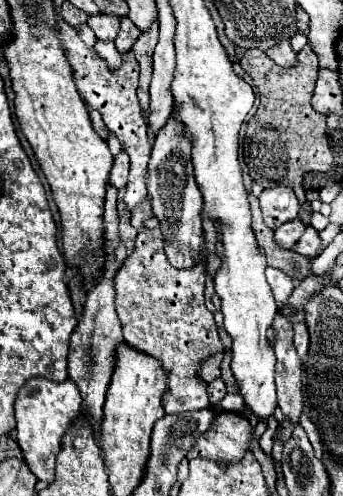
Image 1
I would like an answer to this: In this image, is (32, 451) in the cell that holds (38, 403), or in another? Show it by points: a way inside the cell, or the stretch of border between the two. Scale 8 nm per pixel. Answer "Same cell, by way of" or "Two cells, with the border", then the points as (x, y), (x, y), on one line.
Same cell, by way of (36, 427)

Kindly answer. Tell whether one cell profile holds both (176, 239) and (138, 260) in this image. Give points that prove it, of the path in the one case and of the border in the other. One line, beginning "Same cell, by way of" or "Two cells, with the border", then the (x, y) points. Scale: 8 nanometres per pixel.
Two cells, with the border (158, 228), (161, 228), (161, 231), (164, 233), (165, 253), (171, 265), (181, 269)

